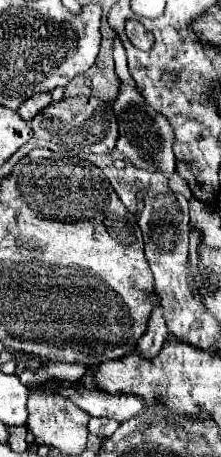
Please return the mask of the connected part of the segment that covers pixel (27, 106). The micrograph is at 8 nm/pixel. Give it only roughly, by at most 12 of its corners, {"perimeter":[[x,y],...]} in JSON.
{"perimeter":[[32,95],[18,107],[18,115],[30,121],[52,103],[52,95]]}

